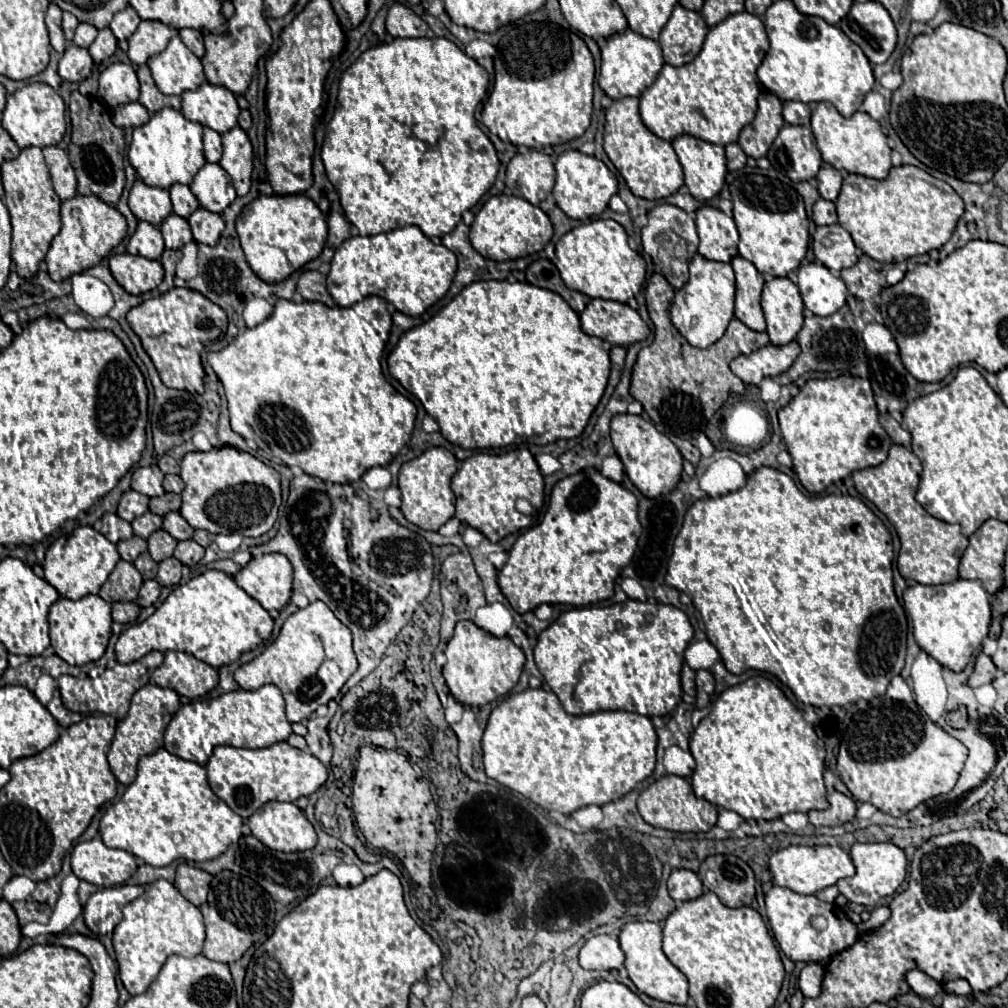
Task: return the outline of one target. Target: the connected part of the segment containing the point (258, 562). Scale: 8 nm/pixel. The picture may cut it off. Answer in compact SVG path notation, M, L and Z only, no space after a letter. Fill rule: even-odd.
M280 553L262 555L236 575L236 583L266 611L280 611L292 595L292 565Z

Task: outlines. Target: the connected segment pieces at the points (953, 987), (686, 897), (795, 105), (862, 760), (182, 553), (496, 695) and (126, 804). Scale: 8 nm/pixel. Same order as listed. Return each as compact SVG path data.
M956 979L952 983L946 983L944 991L950 993L950 995L970 995L972 989L970 989L970 985L964 979Z
M674 869L668 877L668 893L676 903L698 899L704 893L704 887L696 873L688 869Z
M786 101L784 103L784 121L788 125L810 127L810 105L800 103L800 101Z
M880 697L874 701L866 701L866 705L858 713L854 713L850 723L846 725L838 751L838 773L856 801L872 803L892 817L902 817L920 803L950 793L960 777L966 757L968 749L936 723L932 723L918 705L910 703L908 707L900 701Z
M188 539L188 541L180 541L178 543L178 547L176 547L176 551L174 551L174 557L182 563L182 565L196 565L196 563L200 563L200 559L204 557L204 549L196 543L196 541L192 541L192 539Z
M460 621L456 625L454 637L448 641L444 651L446 665L442 669L446 685L452 697L468 707L482 707L488 705L512 691L518 683L522 667L524 667L524 653L518 649L508 637L492 637L486 635L480 627L472 621Z
M158 749L152 755L140 757L136 781L128 785L120 801L106 809L104 817L100 819L100 835L106 847L124 849L152 867L168 867L176 859L210 861L222 855L242 837L242 817L212 793L206 781L206 769L202 765L170 755L166 749Z

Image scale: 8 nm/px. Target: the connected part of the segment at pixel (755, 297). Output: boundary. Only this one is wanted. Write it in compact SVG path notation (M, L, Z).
M734 257L730 265L736 273L736 319L740 319L748 329L766 331L766 321L760 307L764 277L742 257Z

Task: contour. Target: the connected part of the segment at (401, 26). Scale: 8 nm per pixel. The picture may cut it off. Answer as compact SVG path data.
M394 3L386 17L386 31L392 37L426 37L428 25L406 5Z

